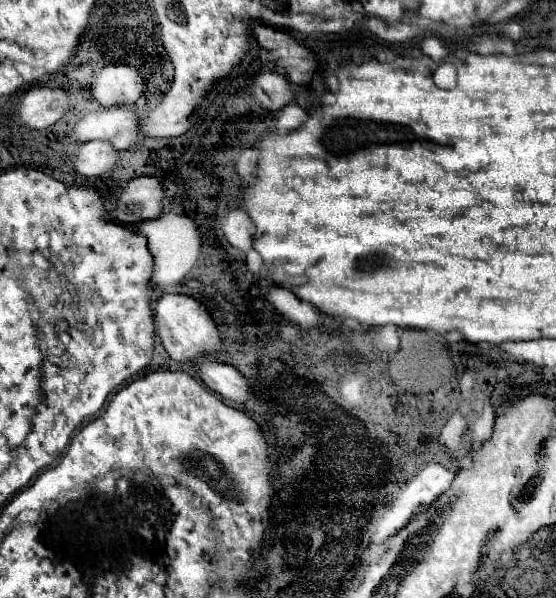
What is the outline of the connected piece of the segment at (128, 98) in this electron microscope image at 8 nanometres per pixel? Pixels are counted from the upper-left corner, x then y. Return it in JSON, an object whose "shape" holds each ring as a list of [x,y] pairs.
{"shape":[[[107,65],[93,81],[91,95],[103,107],[133,105],[145,91],[145,79],[131,67]]]}

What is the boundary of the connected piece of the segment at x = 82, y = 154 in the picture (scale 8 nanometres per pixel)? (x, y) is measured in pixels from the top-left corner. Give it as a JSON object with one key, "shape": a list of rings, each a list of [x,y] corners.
{"shape":[[[91,141],[79,147],[75,157],[75,173],[83,177],[99,177],[115,167],[117,151],[105,141]]]}

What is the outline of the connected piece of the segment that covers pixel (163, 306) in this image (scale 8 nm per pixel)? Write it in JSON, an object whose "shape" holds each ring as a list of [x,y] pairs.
{"shape":[[[163,295],[153,309],[153,319],[155,319],[155,327],[159,329],[159,339],[163,343],[163,347],[167,349],[167,353],[171,355],[171,359],[177,361],[193,361],[195,357],[203,355],[203,353],[211,353],[219,349],[219,333],[217,327],[213,323],[213,319],[209,317],[207,309],[197,303],[193,297],[187,295]]]}

